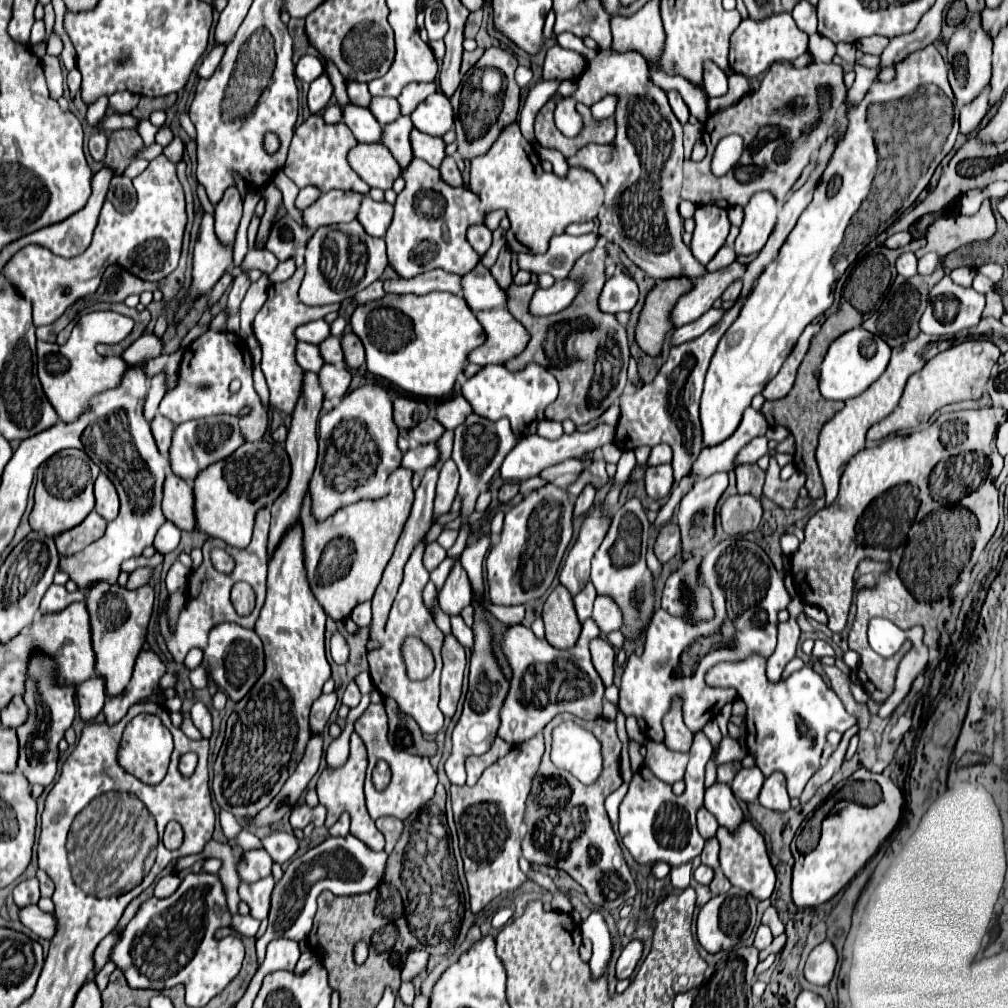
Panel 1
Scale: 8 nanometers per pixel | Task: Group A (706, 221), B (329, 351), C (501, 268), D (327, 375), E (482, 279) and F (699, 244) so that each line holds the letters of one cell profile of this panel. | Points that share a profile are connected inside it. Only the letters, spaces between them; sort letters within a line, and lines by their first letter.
A F
B
C
D
E

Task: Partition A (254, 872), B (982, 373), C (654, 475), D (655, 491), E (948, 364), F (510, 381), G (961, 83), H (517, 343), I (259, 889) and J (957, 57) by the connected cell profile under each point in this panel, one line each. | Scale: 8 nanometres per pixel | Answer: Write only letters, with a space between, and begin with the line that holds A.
A
B E
C D
F
G J
H
I

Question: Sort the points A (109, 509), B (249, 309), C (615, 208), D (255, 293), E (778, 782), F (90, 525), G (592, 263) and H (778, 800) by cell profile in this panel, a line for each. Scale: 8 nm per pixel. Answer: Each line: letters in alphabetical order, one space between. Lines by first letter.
A
B D
C
E H
F
G

